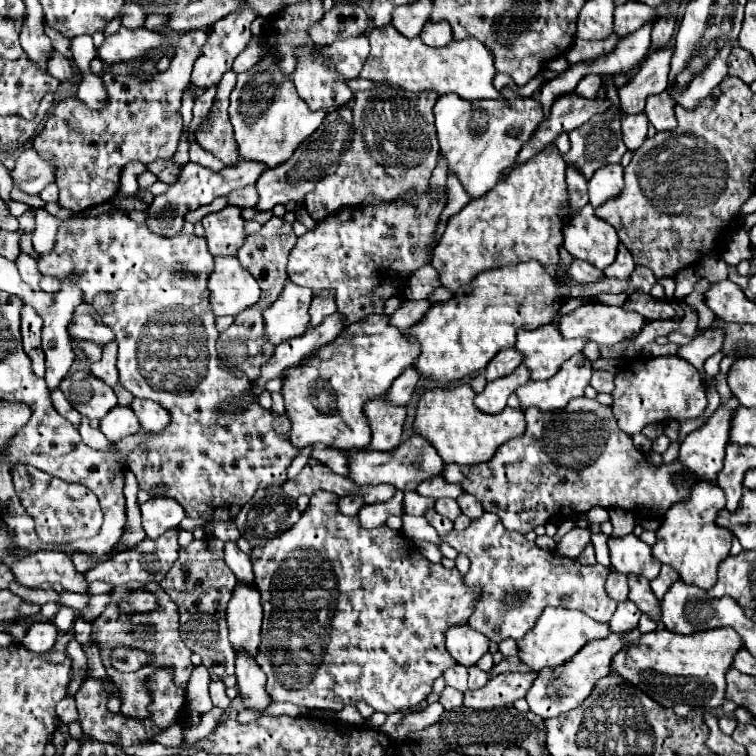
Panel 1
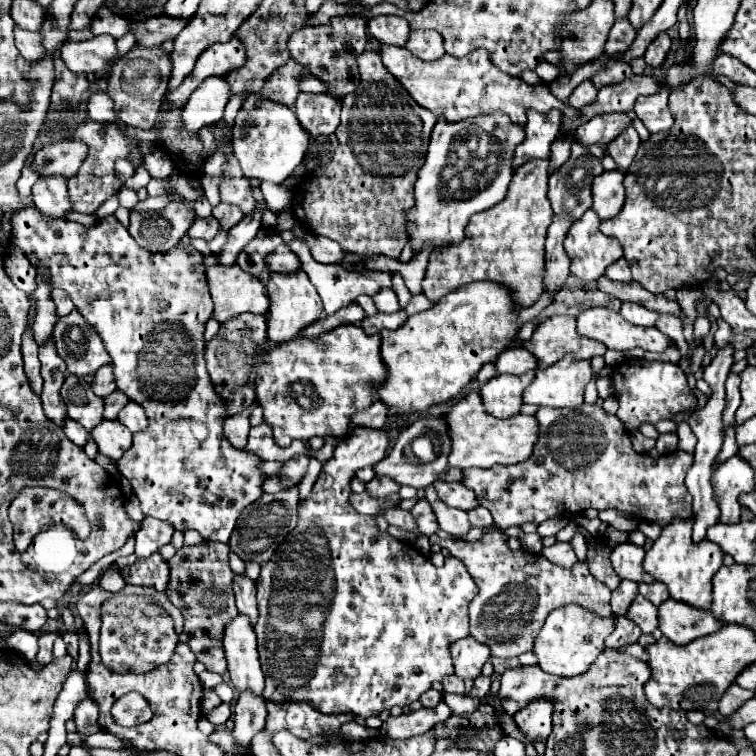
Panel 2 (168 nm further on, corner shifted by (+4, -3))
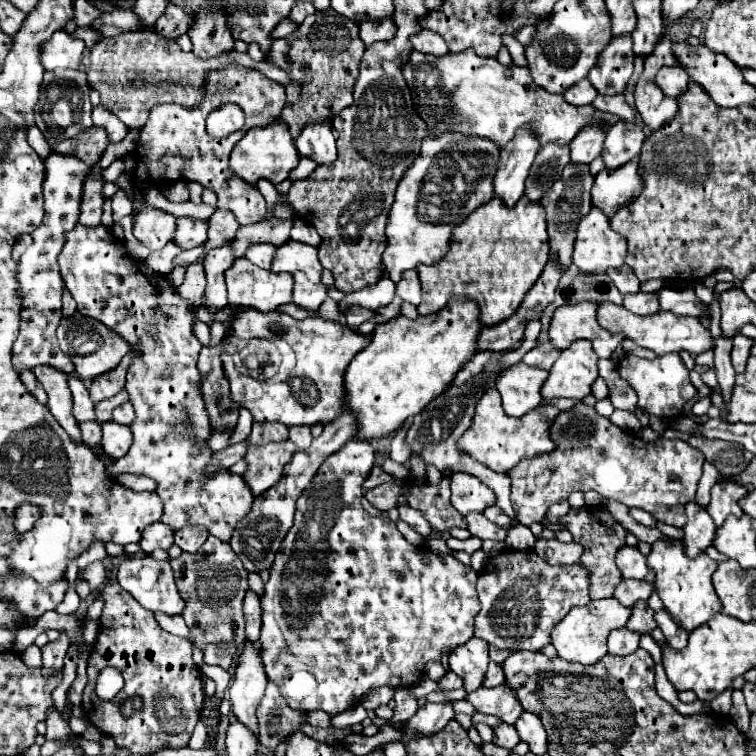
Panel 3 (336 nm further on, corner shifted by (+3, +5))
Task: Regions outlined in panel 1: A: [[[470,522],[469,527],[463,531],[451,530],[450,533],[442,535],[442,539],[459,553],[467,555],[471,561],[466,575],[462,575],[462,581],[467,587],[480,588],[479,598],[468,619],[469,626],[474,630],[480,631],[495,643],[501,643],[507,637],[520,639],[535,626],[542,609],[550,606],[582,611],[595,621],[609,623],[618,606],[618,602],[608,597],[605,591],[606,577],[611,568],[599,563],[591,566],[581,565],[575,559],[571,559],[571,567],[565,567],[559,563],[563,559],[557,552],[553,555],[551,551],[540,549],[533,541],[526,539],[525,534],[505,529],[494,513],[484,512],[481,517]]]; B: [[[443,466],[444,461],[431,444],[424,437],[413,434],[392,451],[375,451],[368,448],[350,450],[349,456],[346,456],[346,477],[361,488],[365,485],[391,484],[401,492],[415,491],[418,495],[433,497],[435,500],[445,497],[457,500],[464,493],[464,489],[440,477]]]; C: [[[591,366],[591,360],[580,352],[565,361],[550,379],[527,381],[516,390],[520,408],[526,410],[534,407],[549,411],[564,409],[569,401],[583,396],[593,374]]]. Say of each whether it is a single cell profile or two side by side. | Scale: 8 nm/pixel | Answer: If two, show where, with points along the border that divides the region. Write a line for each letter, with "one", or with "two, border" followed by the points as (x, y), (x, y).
A: one
B: two, border (439, 475), (436, 474), (424, 480), (415, 490)
C: one

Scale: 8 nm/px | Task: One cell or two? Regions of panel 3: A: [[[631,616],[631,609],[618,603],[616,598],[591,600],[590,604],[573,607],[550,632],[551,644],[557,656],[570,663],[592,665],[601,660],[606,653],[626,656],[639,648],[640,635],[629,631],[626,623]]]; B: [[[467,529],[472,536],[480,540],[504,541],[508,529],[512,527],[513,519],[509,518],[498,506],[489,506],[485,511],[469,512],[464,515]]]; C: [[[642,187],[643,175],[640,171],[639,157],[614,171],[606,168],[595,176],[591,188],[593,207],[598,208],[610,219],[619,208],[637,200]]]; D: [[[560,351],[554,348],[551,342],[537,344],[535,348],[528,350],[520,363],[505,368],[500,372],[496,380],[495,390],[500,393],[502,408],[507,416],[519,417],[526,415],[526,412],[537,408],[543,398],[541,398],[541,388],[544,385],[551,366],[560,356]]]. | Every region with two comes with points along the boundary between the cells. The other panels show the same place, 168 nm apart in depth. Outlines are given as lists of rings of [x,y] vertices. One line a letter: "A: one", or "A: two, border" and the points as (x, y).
A: two, border (625, 627), (615, 628), (607, 636), (607, 652)
B: two, border (481, 513), (499, 526), (507, 529)
C: one
D: two, border (520, 361), (534, 366), (547, 371)

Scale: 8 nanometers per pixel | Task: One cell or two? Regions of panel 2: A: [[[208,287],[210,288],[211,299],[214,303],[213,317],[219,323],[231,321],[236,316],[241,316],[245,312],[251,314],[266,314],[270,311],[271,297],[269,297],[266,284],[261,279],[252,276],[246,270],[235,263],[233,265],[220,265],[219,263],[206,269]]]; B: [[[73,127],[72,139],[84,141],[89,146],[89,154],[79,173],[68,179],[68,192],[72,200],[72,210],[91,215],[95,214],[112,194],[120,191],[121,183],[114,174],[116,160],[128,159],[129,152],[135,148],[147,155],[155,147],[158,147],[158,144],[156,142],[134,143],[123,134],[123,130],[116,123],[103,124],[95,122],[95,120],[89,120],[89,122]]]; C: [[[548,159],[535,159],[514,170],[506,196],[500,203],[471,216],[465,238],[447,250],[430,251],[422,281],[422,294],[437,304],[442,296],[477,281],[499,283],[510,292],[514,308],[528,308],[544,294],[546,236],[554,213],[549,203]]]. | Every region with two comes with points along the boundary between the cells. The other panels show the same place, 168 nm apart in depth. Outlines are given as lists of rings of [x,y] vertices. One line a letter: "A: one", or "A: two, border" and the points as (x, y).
A: one
B: one
C: one

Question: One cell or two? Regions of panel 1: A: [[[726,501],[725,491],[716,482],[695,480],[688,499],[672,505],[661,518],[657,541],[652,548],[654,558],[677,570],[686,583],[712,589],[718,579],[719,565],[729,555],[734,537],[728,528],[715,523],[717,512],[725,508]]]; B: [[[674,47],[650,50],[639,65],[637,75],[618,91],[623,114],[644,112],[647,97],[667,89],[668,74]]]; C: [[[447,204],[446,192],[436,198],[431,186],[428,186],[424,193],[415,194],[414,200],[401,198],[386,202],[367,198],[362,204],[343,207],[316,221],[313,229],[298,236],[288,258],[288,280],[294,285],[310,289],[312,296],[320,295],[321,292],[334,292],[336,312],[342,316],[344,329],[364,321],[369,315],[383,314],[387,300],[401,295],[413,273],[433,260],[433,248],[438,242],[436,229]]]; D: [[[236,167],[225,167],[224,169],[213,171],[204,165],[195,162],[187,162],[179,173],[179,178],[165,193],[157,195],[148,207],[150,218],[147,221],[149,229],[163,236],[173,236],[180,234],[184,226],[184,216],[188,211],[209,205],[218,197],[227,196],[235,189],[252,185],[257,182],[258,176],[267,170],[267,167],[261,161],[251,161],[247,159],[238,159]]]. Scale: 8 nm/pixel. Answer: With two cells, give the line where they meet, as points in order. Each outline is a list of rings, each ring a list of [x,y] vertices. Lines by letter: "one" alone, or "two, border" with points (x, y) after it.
A: one
B: one
C: one
D: one

